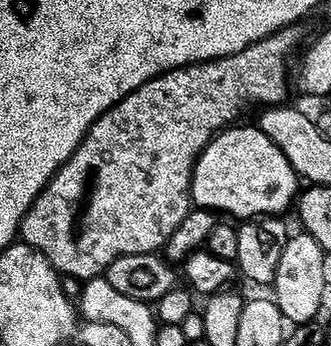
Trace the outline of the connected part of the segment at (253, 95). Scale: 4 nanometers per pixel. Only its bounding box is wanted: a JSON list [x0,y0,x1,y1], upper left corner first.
[19,25,300,279]

